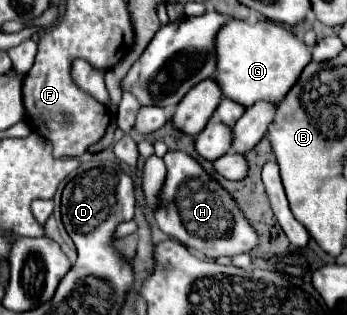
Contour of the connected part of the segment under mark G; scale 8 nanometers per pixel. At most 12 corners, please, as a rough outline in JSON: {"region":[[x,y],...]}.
{"region":[[227,20],[213,80],[279,106],[311,50],[275,22]]}

